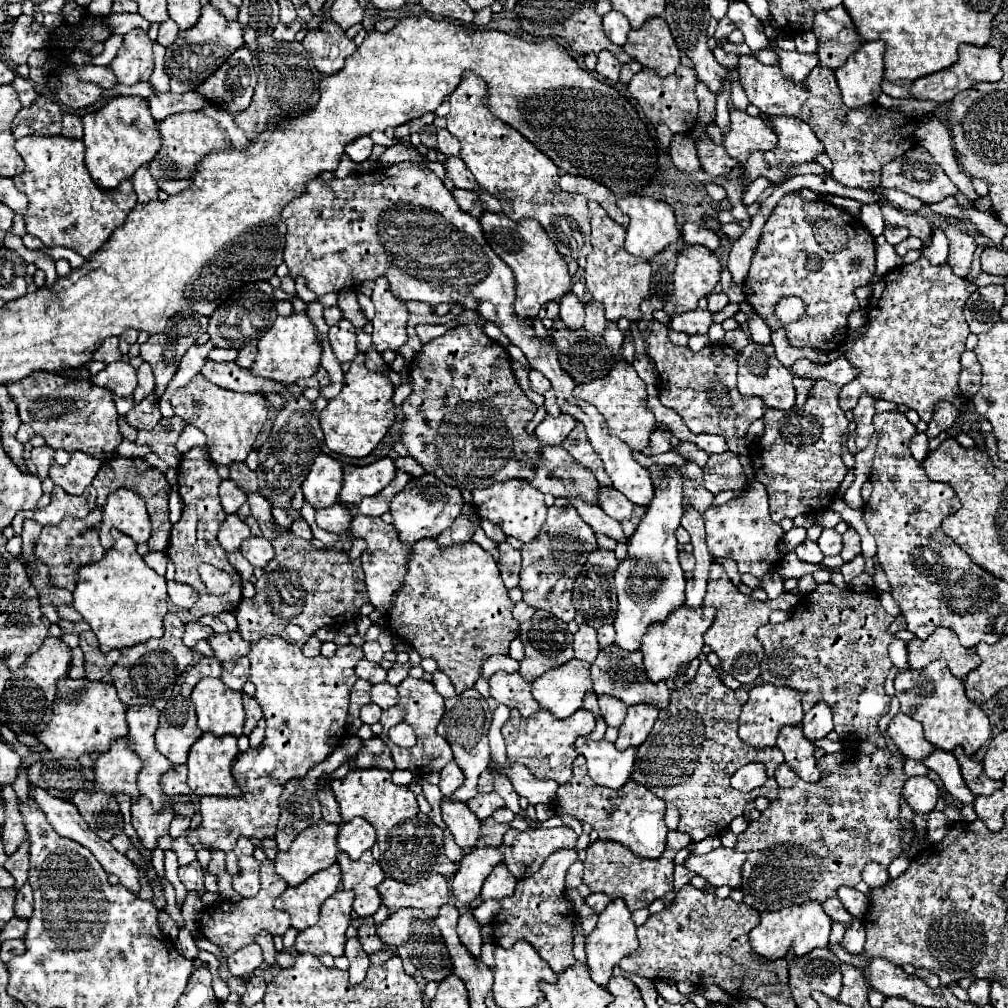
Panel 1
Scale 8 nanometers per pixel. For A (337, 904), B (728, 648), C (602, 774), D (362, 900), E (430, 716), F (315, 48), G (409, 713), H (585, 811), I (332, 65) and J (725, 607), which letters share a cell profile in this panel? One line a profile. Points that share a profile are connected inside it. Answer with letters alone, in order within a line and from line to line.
A
B J
C
D
E G
F I
H

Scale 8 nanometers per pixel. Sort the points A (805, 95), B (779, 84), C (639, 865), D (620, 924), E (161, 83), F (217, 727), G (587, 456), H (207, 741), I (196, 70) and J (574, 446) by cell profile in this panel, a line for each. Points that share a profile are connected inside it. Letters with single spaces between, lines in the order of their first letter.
A B
C
D
E
F
G J
H
I

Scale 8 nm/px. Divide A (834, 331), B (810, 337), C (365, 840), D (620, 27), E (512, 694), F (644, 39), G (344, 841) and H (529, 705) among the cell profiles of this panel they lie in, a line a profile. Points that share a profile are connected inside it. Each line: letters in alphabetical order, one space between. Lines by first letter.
A B
C G
D
E H
F

